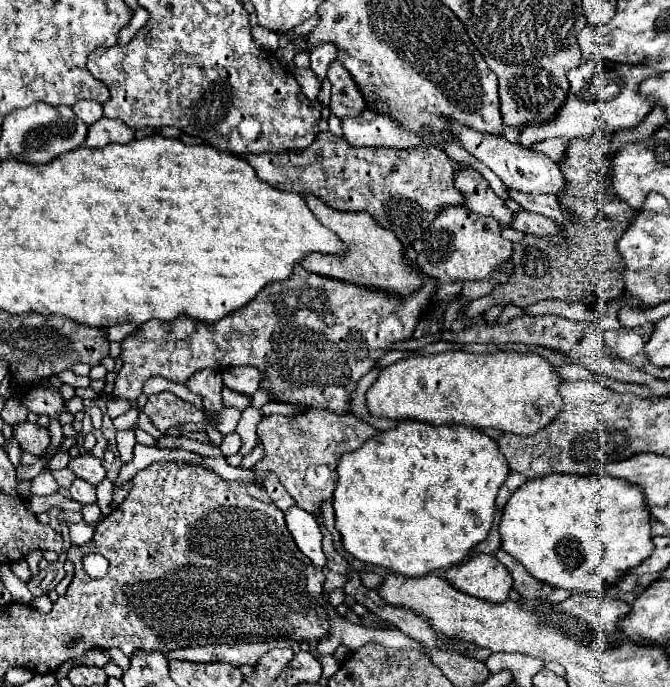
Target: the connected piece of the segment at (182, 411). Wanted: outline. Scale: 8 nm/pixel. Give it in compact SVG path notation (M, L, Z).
M172 392L152 394L144 406L144 414L152 420L152 424L162 434L168 434L168 428L172 428L180 422L200 424L204 420L202 410L198 410L194 404L178 398Z

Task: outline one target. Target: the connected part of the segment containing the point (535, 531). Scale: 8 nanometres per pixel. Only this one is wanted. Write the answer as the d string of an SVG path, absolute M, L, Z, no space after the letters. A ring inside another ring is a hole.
M548 474L524 482L506 502L498 530L502 536L502 550L520 560L540 582L570 592L598 593L599 596L604 596L606 588L620 582L654 550L650 534L652 524L648 506L644 506L644 494L640 494L636 486L628 486L628 482L598 474Z

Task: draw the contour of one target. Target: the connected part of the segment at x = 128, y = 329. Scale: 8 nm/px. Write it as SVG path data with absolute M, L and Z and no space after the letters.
M124 322L124 324L116 324L116 326L108 326L106 328L108 330L108 340L116 340L116 342L120 342L120 340L124 340L128 334L132 334L132 330L136 330L136 326L132 326L130 322Z

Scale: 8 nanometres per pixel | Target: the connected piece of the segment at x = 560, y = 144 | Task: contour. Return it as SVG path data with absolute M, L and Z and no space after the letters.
M554 138L554 140L538 142L536 146L532 146L532 150L536 150L536 152L544 152L544 154L550 156L554 162L560 162L560 160L564 158L566 144L568 144L568 142L564 142L564 140L560 140L560 138Z

